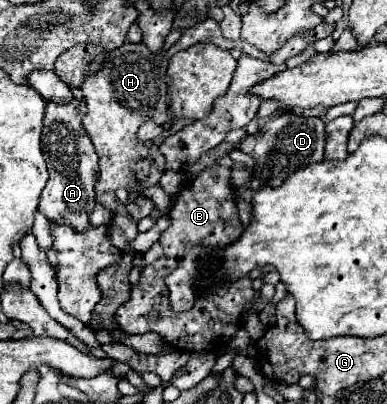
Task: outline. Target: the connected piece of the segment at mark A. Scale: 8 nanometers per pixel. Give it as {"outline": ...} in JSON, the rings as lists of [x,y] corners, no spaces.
{"outline":[[[69,102],[69,104],[47,104],[45,120],[43,120],[43,134],[41,146],[43,156],[49,168],[49,180],[45,190],[41,192],[39,212],[53,224],[71,226],[75,232],[87,232],[91,228],[89,216],[95,208],[95,184],[99,178],[97,172],[97,154],[95,148],[81,124],[85,116],[83,102]]]}

